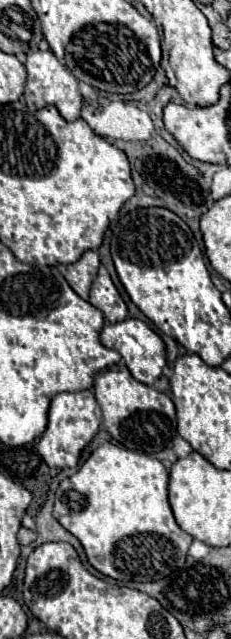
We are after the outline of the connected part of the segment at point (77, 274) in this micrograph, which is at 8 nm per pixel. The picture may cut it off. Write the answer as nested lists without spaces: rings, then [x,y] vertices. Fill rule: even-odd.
[[[85,251],[77,263],[57,265],[57,269],[81,299],[89,299],[89,289],[99,269],[99,255],[95,251]]]

